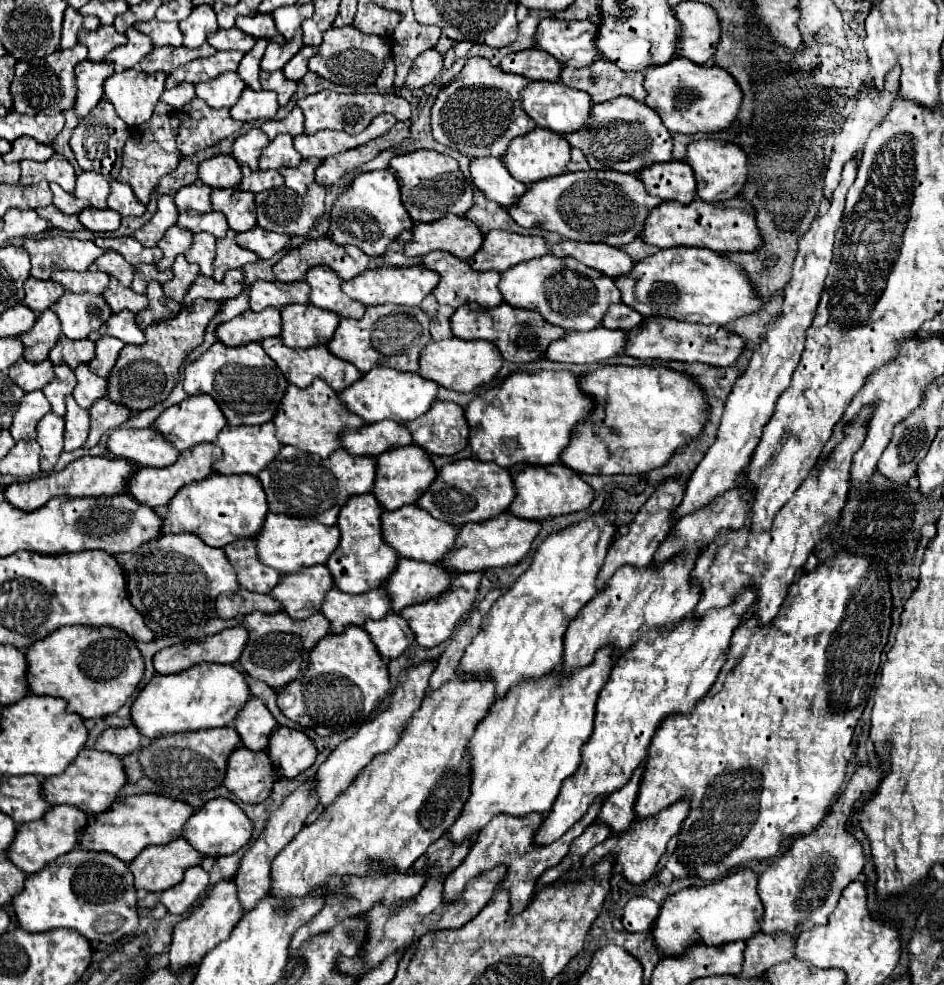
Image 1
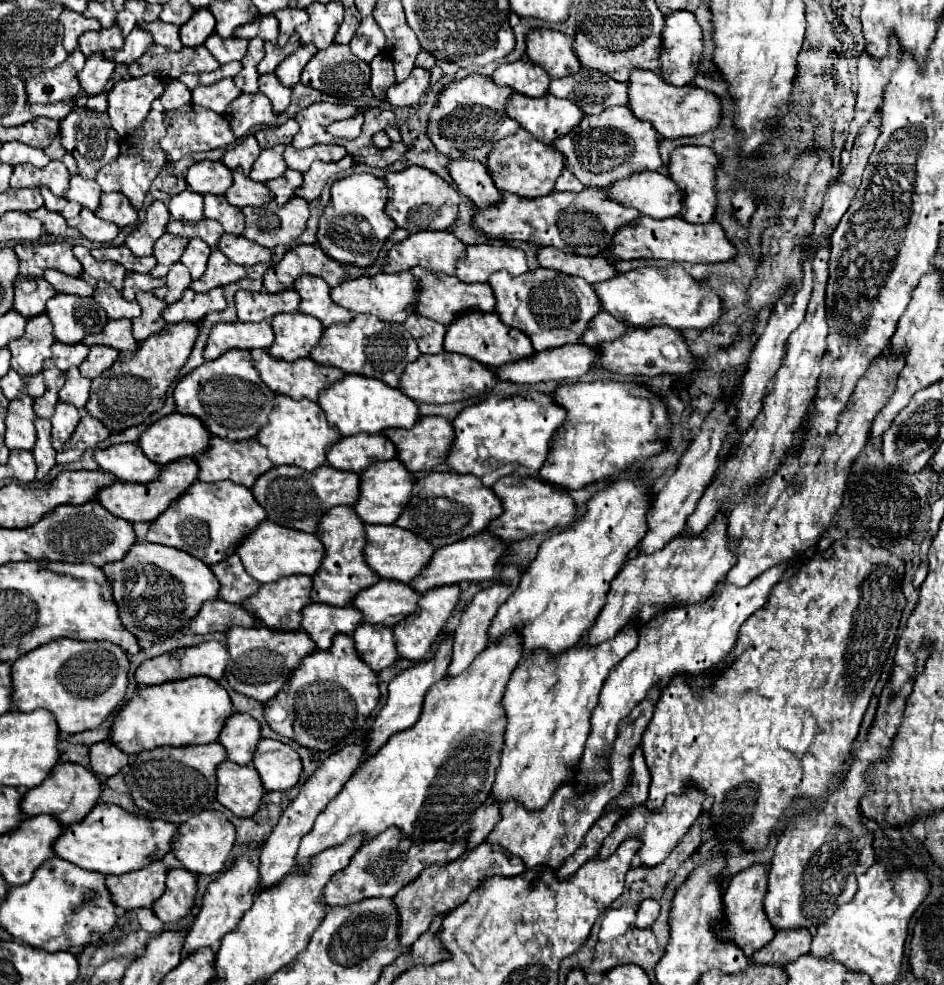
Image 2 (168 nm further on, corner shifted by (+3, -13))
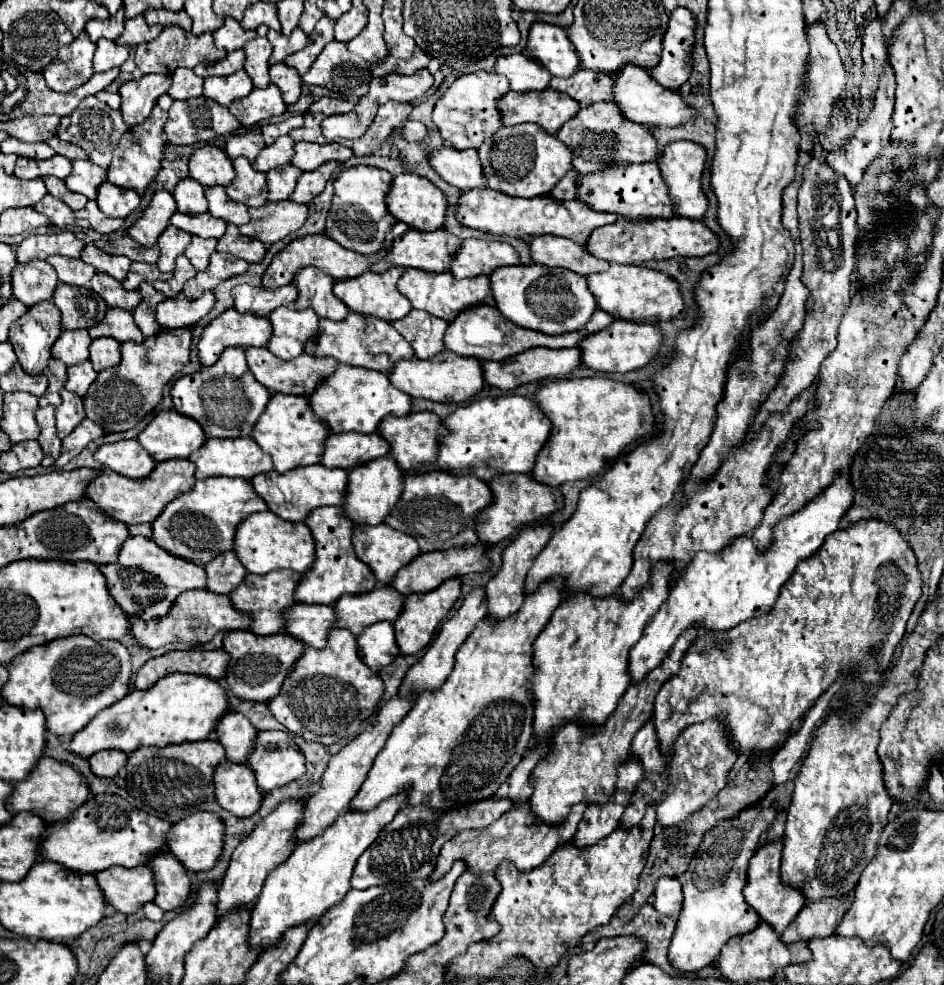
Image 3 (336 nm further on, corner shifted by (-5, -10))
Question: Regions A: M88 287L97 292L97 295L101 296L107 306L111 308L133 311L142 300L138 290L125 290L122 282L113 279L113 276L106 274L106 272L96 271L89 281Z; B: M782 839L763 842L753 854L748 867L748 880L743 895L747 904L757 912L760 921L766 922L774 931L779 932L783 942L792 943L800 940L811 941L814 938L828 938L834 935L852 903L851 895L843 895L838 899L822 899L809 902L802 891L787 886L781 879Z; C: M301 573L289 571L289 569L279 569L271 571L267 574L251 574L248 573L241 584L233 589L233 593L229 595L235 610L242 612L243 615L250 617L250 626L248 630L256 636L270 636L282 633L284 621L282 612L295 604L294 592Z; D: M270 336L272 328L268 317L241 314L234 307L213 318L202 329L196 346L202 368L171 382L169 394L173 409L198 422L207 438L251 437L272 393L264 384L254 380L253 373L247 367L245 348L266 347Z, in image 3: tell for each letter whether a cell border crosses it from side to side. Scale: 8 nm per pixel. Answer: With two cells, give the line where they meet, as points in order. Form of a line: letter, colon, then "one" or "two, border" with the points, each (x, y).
A: one
B: two, border (808, 901), (786, 926), (782, 935)
C: one
D: two, border (244, 348), (242, 346), (229, 346), (211, 365), (202, 367)

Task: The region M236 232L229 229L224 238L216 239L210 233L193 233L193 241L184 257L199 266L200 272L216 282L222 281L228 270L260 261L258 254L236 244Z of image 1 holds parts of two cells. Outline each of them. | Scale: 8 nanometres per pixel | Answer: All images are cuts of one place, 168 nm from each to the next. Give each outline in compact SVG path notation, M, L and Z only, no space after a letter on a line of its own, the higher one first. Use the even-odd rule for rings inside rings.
M229 229L224 238L217 239L216 254L213 261L213 274L216 282L222 281L228 270L241 269L243 266L260 261L258 254L249 252L236 244L236 232Z
M193 233L193 241L184 257L187 262L195 263L199 266L200 272L206 277L212 277L213 261L216 254L217 239L210 233Z

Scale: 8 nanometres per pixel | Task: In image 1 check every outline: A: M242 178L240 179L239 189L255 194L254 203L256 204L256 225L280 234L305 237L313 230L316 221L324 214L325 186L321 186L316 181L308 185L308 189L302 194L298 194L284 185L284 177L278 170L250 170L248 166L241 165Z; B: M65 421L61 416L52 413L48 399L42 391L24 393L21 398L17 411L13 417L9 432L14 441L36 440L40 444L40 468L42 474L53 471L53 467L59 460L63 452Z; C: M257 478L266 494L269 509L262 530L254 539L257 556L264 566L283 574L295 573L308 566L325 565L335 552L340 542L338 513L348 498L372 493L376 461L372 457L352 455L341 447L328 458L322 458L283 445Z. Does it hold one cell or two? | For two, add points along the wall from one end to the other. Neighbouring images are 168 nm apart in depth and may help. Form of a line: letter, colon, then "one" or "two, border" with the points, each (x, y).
A: two, border (283, 185), (263, 189), (255, 195)
B: two, border (51, 411), (37, 424), (36, 439)
C: two, border (269, 511), (286, 513), (294, 517), (315, 519), (325, 525), (336, 526)

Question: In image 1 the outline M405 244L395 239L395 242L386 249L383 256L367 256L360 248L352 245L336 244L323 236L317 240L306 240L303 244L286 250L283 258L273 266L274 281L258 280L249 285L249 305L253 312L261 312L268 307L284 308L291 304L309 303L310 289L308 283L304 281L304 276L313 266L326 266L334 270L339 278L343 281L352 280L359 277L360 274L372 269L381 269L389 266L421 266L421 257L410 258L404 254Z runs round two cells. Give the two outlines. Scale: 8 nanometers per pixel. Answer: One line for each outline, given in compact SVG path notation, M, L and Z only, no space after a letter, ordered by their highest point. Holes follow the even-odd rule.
M323 236L317 240L306 240L303 244L297 246L297 248L286 250L283 258L274 264L273 273L276 281L298 282L303 280L308 270L313 266L326 266L328 269L334 270L341 280L348 281L372 269L381 269L389 266L421 266L421 257L408 257L404 254L404 246L404 243L395 239L395 242L392 242L389 248L386 249L386 253L383 256L372 257L364 254L364 252L356 246L342 246L336 244L336 242L333 242L330 238L327 238L327 236Z
M304 279L298 282L258 280L249 285L249 305L253 312L268 307L281 309L291 304L309 303L309 293Z

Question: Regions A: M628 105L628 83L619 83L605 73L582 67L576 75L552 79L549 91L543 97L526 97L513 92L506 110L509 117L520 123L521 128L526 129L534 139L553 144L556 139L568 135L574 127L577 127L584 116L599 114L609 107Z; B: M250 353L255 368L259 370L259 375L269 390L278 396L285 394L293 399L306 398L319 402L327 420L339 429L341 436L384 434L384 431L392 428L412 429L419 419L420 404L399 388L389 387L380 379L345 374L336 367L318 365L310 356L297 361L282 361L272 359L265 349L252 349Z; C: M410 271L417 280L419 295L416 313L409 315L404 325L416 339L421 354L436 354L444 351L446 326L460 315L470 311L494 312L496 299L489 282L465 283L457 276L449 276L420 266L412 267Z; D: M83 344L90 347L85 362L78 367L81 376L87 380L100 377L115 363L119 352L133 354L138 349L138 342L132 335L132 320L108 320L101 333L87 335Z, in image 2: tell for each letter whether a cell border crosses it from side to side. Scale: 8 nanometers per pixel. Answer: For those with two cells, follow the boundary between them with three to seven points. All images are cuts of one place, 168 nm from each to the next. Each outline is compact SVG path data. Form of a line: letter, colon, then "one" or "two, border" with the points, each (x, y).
A: two, border (548, 93), (557, 97), (569, 98), (584, 115)
B: two, border (345, 374), (337, 382), (324, 389), (316, 399), (317, 401)
C: two, border (416, 312), (432, 318), (445, 326)
D: two, border (90, 347), (96, 344), (104, 344), (112, 346), (118, 352)

